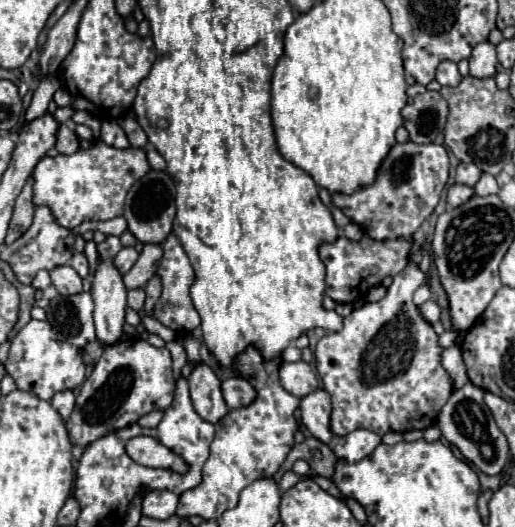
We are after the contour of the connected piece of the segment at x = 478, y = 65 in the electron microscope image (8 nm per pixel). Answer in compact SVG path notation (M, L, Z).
M488 41L484 43L478 43L474 49L472 49L472 57L468 59L470 61L470 75L472 77L494 77L496 75L496 47Z

